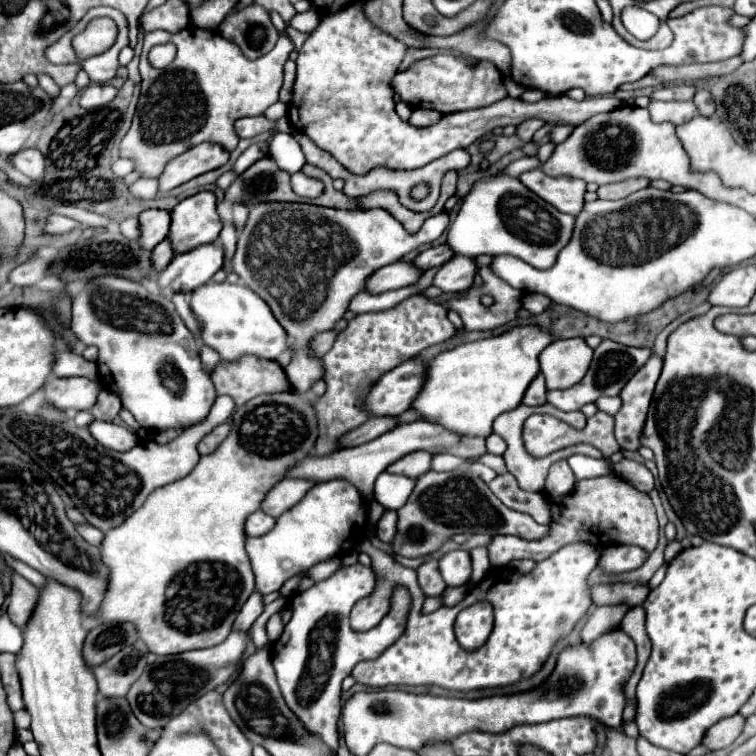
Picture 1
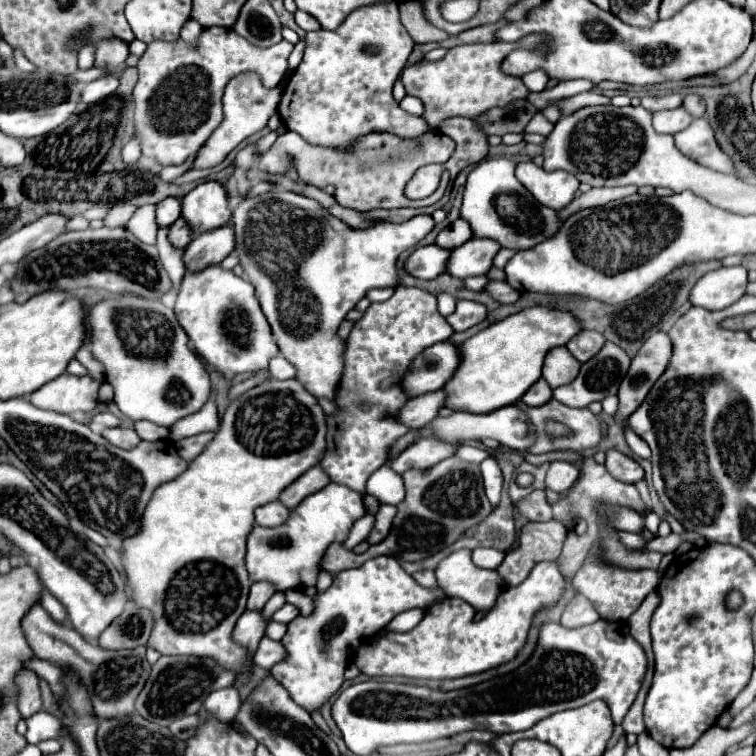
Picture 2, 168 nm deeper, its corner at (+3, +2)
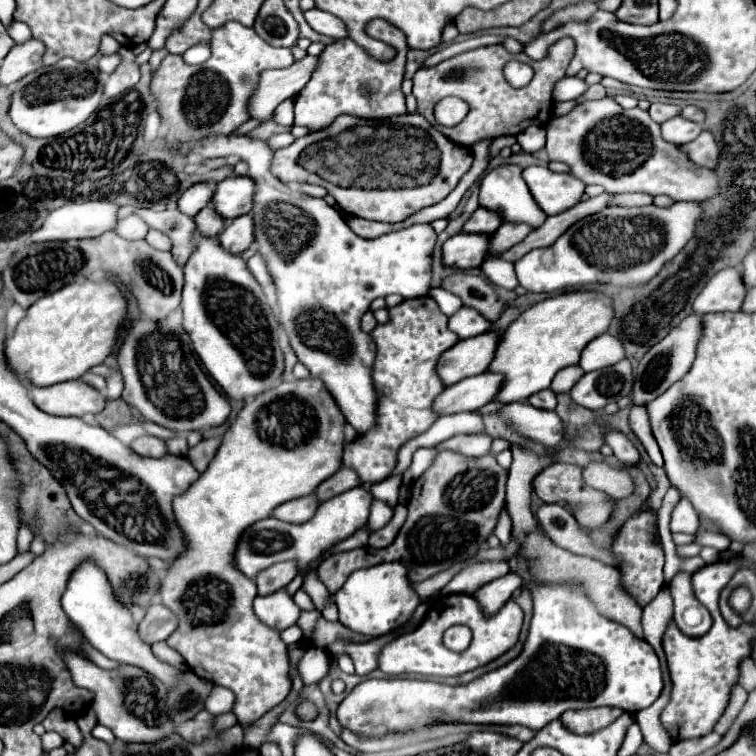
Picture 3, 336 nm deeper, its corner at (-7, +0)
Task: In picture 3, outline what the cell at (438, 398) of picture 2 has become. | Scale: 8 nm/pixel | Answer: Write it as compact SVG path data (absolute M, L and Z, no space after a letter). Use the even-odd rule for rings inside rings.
M490 372L460 380L454 386L446 386L436 396L436 400L432 402L432 410L438 416L458 414L458 412L474 412L480 406L488 404L496 396L500 382L502 382L502 376L490 374Z

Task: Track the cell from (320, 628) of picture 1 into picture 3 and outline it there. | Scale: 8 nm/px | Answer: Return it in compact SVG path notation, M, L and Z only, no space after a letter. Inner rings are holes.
M384 562L350 574L346 584L334 594L336 606L340 610L340 622L344 626L354 626L354 632L378 637L398 628L402 622L410 620L414 608L422 602L408 580L408 570L402 562Z

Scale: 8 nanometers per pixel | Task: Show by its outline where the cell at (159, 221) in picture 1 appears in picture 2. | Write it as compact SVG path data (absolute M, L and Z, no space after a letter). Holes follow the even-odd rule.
M164 198L158 206L156 206L156 218L158 218L158 226L170 226L172 222L176 222L176 218L180 218L180 198Z

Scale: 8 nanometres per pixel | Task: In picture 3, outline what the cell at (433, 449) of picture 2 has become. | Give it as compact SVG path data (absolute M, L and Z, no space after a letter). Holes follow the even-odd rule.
M460 434L460 436L452 436L450 440L444 440L440 444L436 444L434 448L438 452L444 452L444 450L452 450L452 452L458 452L462 456L484 456L490 452L490 442L492 438L488 434L478 434L478 436L466 436L466 434Z

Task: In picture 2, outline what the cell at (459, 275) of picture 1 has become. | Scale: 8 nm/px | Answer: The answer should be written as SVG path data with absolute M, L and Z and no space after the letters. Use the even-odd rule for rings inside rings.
M470 238L464 246L452 250L446 272L456 278L480 276L492 268L492 260L502 246L490 238Z

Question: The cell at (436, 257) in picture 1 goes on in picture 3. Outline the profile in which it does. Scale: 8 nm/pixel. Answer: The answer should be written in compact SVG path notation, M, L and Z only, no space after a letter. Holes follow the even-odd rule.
M478 208L478 210L470 216L470 220L464 224L462 232L466 232L466 234L486 234L486 236L490 236L490 234L494 234L494 232L498 230L500 224L502 224L502 220L500 220L494 212L486 210L486 208Z

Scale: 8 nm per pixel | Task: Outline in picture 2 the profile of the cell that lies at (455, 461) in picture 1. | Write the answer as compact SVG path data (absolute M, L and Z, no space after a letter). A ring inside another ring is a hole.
M460 446L458 452L456 452L456 456L480 464L482 460L486 460L490 456L490 452L486 448L480 448L480 446Z

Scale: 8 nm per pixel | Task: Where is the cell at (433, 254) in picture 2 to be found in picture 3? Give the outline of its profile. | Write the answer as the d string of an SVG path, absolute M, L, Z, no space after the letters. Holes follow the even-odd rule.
M460 232L442 244L442 264L458 270L478 268L484 262L486 248L488 248L488 236Z

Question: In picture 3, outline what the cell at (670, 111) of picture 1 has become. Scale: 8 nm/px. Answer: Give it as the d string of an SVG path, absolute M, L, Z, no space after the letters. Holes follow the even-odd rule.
M676 116L676 118L670 118L662 124L662 138L668 140L668 142L674 142L678 146L694 140L698 134L702 132L702 126L692 122L692 120L686 120L682 116Z

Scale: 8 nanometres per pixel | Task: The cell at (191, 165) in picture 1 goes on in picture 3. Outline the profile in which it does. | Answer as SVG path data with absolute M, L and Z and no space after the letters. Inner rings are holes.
M306 56L300 62L294 62L284 70L264 70L260 74L260 82L248 98L248 114L252 120L268 120L272 118L276 106L288 98L294 98L304 84L310 80L318 58Z

